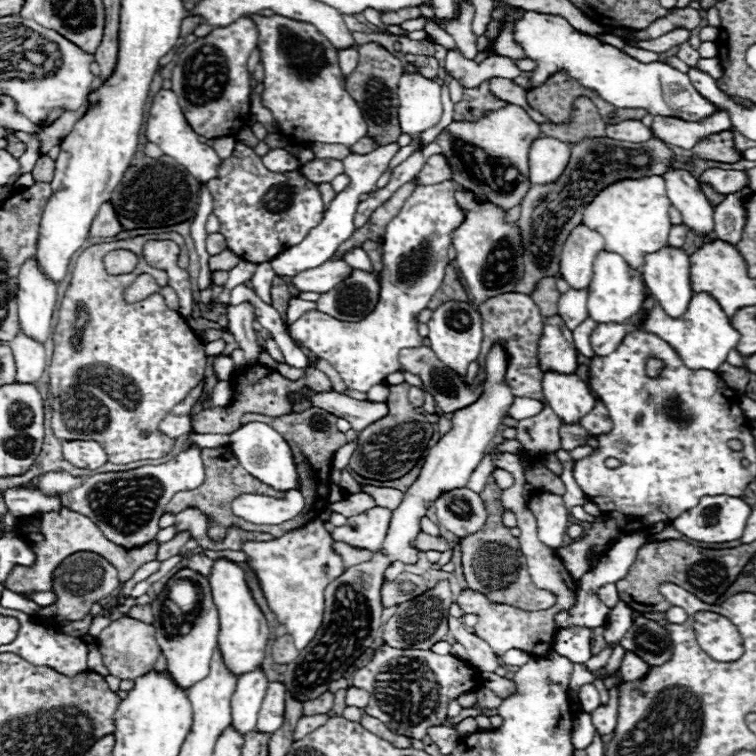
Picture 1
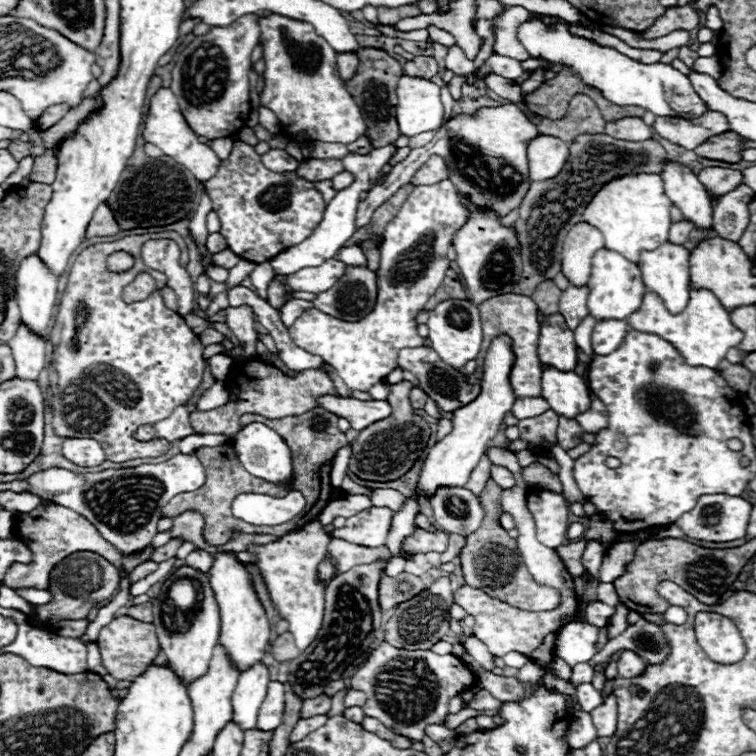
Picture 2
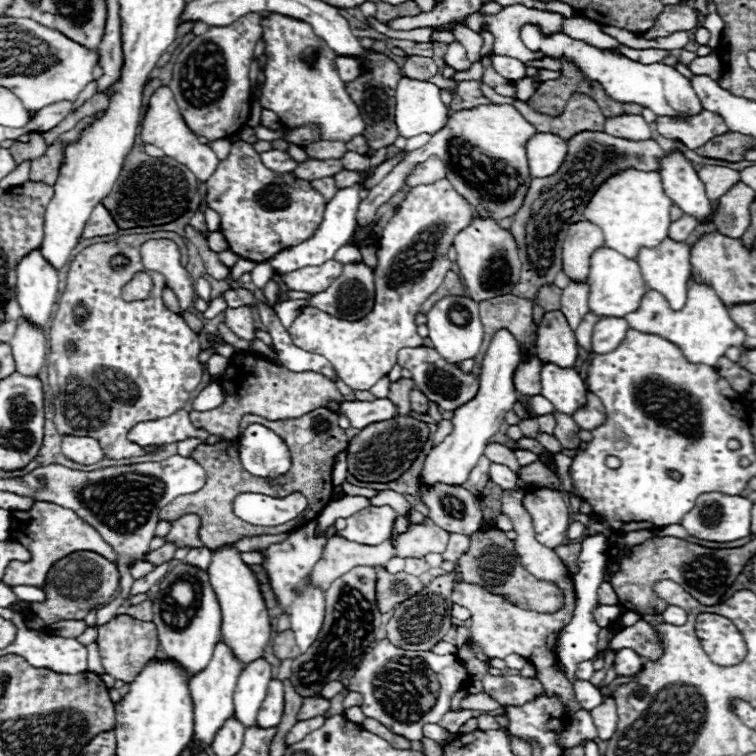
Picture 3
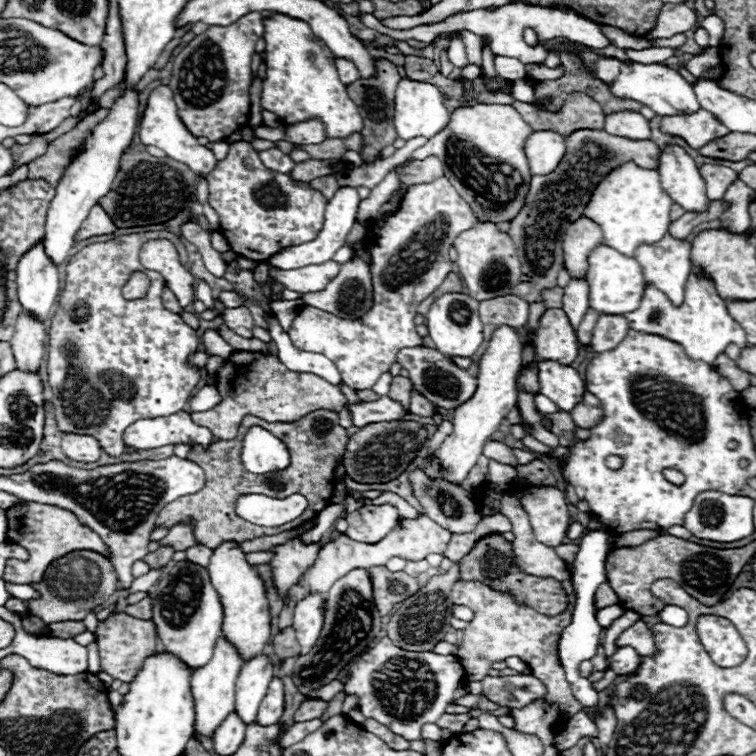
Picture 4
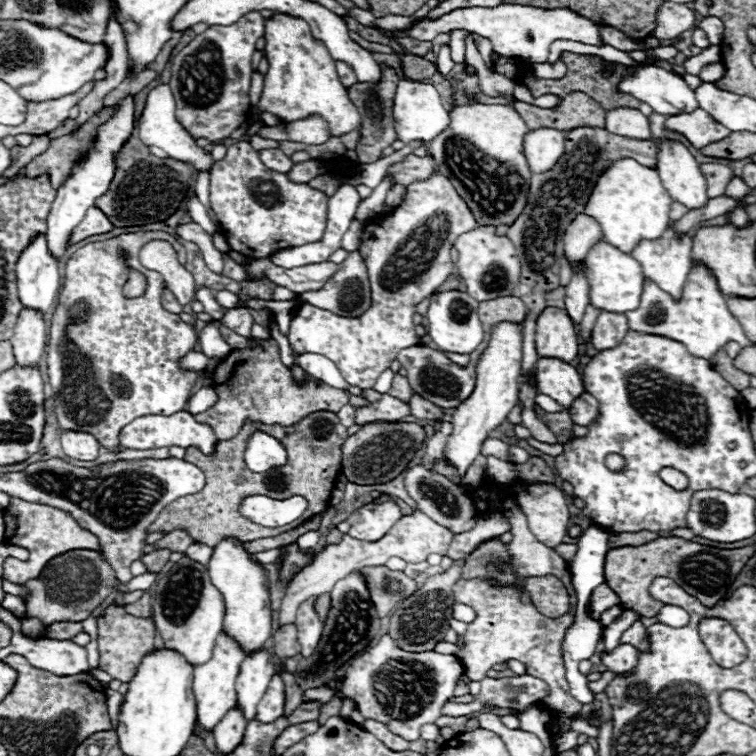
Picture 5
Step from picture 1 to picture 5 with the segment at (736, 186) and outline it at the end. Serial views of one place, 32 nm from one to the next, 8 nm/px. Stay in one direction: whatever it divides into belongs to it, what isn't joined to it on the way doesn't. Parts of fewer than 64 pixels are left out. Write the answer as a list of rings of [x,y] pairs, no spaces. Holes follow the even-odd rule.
[[[702,164],[700,168],[702,168],[702,174],[708,178],[708,196],[710,198],[722,194],[726,190],[730,178],[734,176],[734,172],[722,164]]]

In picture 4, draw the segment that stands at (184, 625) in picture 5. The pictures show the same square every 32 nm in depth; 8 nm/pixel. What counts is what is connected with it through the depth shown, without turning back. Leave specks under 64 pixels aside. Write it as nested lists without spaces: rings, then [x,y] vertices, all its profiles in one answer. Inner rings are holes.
[[[180,560],[180,562],[168,562],[162,570],[162,576],[156,586],[156,596],[152,604],[152,620],[158,630],[158,638],[164,644],[166,652],[176,654],[182,662],[186,662],[192,670],[198,666],[204,666],[212,658],[212,650],[216,646],[218,636],[222,636],[222,602],[214,586],[210,584],[208,570],[190,562],[190,560]],[[178,584],[188,584],[192,590],[192,598],[188,602],[182,602],[174,596],[174,588]]]

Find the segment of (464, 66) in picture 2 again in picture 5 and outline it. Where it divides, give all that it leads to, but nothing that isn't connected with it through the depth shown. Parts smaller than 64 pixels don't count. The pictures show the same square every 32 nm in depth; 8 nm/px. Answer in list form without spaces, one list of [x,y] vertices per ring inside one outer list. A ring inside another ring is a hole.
[[[464,29],[452,30],[450,32],[450,48],[452,48],[452,60],[454,62],[464,62],[465,58],[465,37],[467,31]]]

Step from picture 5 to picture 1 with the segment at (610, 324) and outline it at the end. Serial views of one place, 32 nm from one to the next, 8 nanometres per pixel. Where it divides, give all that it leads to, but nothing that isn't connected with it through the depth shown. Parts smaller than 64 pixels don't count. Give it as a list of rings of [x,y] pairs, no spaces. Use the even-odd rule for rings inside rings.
[[[606,322],[606,324],[596,324],[592,336],[590,336],[590,344],[596,356],[606,356],[612,354],[624,340],[628,332],[628,324],[622,322]]]

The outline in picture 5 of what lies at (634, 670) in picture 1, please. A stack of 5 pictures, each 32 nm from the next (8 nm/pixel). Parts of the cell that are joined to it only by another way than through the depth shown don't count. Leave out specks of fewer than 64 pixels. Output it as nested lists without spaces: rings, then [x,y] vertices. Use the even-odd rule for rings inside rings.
[[[618,644],[612,652],[602,652],[600,658],[608,670],[620,674],[620,672],[628,672],[636,666],[638,650],[632,644]]]

